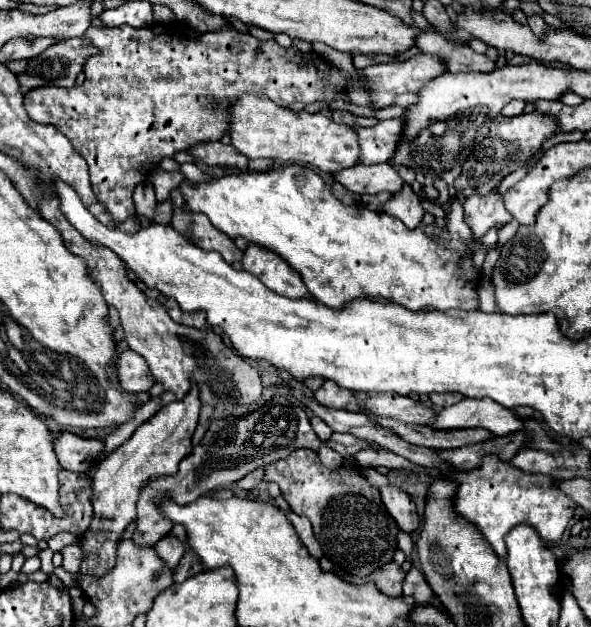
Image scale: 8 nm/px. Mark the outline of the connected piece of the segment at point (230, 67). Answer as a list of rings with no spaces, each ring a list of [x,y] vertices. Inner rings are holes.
[[[154,23],[150,27],[142,27],[142,29],[134,29],[130,25],[122,25],[122,27],[90,27],[82,39],[90,41],[90,45],[94,45],[96,49],[100,49],[100,53],[96,55],[90,55],[84,63],[84,75],[86,75],[86,81],[80,85],[80,87],[70,87],[70,89],[62,89],[62,87],[38,87],[38,89],[30,89],[26,95],[24,95],[24,107],[30,115],[32,121],[36,123],[50,123],[54,125],[58,131],[62,131],[74,145],[74,149],[86,159],[88,163],[88,169],[90,169],[90,183],[92,183],[92,189],[94,189],[94,195],[96,199],[106,207],[106,211],[110,213],[110,217],[120,225],[124,223],[128,217],[134,217],[136,211],[134,211],[134,201],[132,201],[132,193],[134,193],[134,187],[138,183],[142,183],[150,171],[154,167],[158,167],[160,159],[164,157],[172,157],[174,153],[178,151],[186,151],[190,149],[192,145],[196,143],[202,143],[202,141],[218,141],[224,133],[228,133],[228,127],[226,127],[226,121],[228,121],[228,115],[224,113],[224,109],[234,103],[242,93],[260,93],[272,101],[276,101],[278,105],[292,105],[294,101],[302,101],[302,103],[314,103],[314,101],[332,101],[334,99],[334,91],[344,91],[346,89],[346,83],[348,83],[348,75],[344,71],[338,71],[336,67],[328,65],[318,53],[302,53],[298,51],[296,47],[280,47],[276,41],[258,41],[256,37],[252,37],[250,33],[240,33],[236,31],[234,27],[228,27],[228,29],[220,29],[220,31],[212,31],[212,33],[200,33],[200,31],[194,31],[190,29],[188,25],[182,25],[180,23]]]

